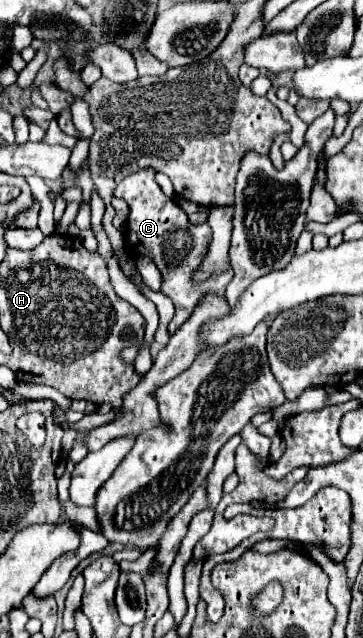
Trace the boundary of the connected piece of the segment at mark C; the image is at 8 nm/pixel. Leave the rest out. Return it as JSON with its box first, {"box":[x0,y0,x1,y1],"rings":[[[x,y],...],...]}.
{"box":[114,169,212,335],"rings":[[[142,169],[124,177],[116,189],[114,197],[120,197],[128,203],[130,213],[124,227],[124,237],[134,257],[150,257],[162,273],[162,293],[168,295],[176,305],[176,315],[168,325],[168,333],[174,335],[176,329],[190,317],[198,299],[198,283],[192,281],[194,271],[200,269],[204,261],[212,235],[210,225],[192,225],[188,223],[186,213],[162,193],[160,185],[154,179],[154,169]]]}

